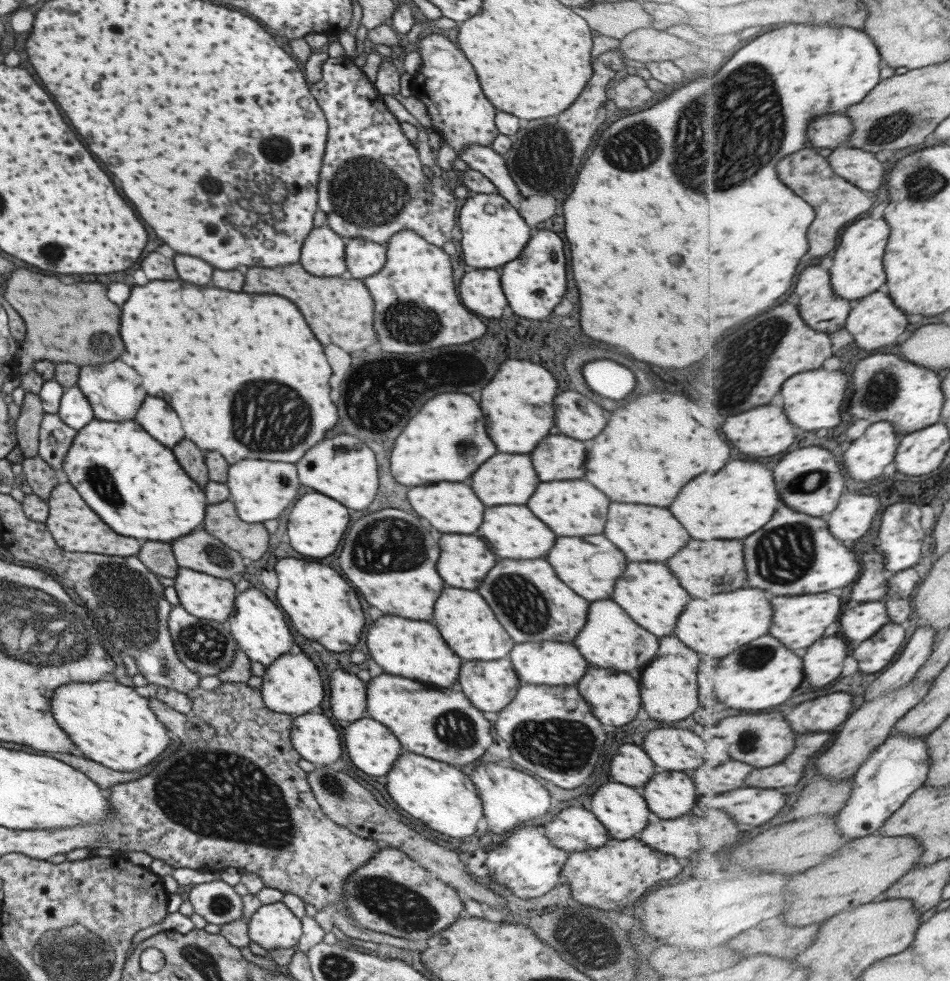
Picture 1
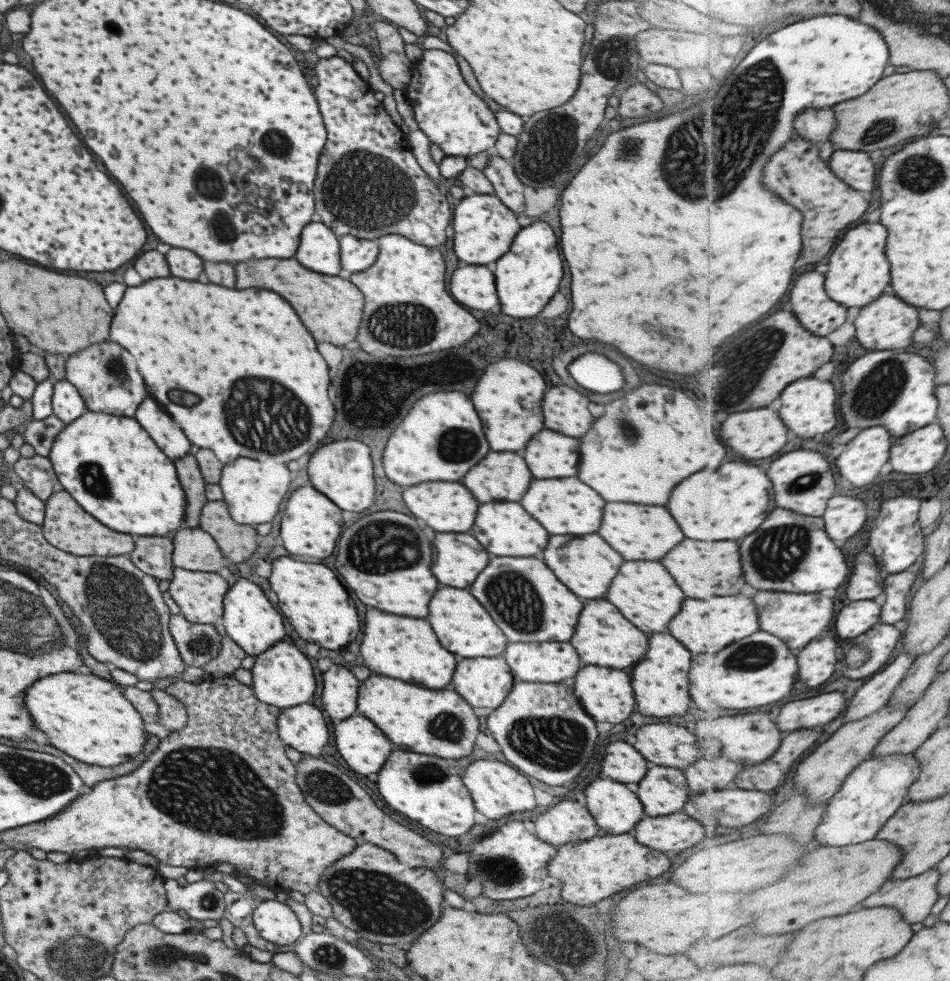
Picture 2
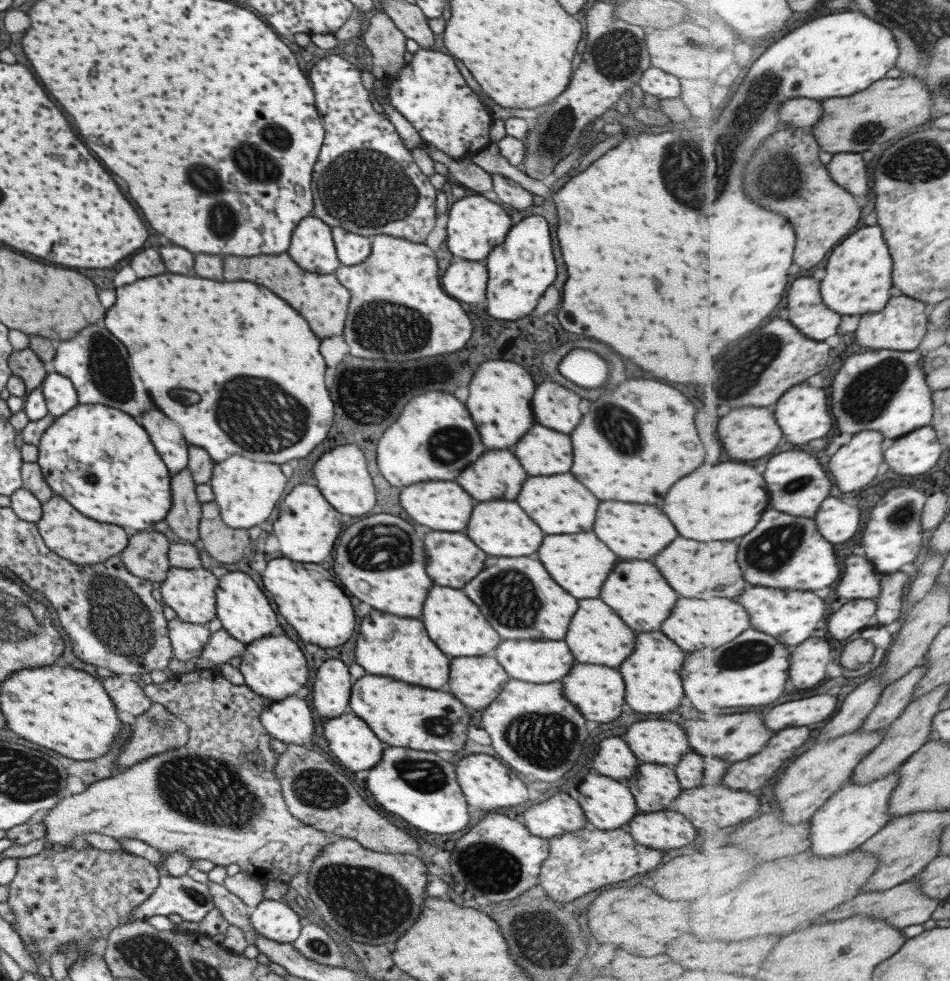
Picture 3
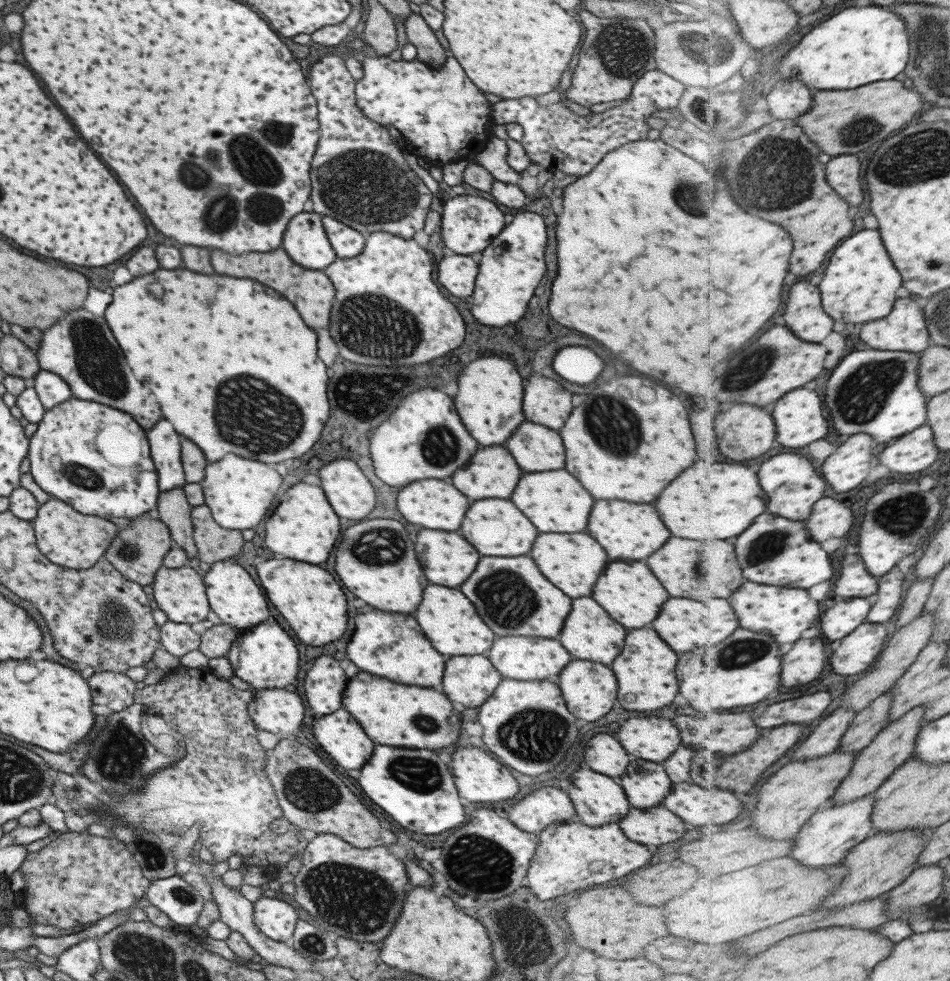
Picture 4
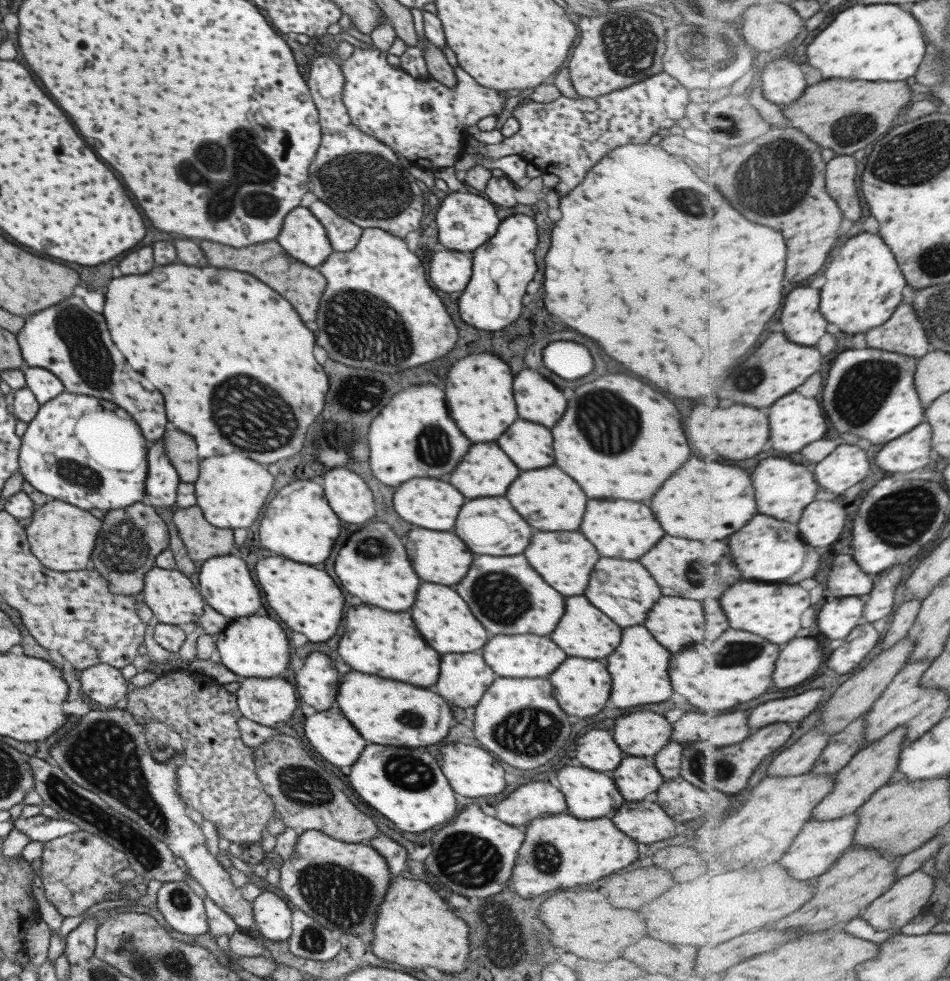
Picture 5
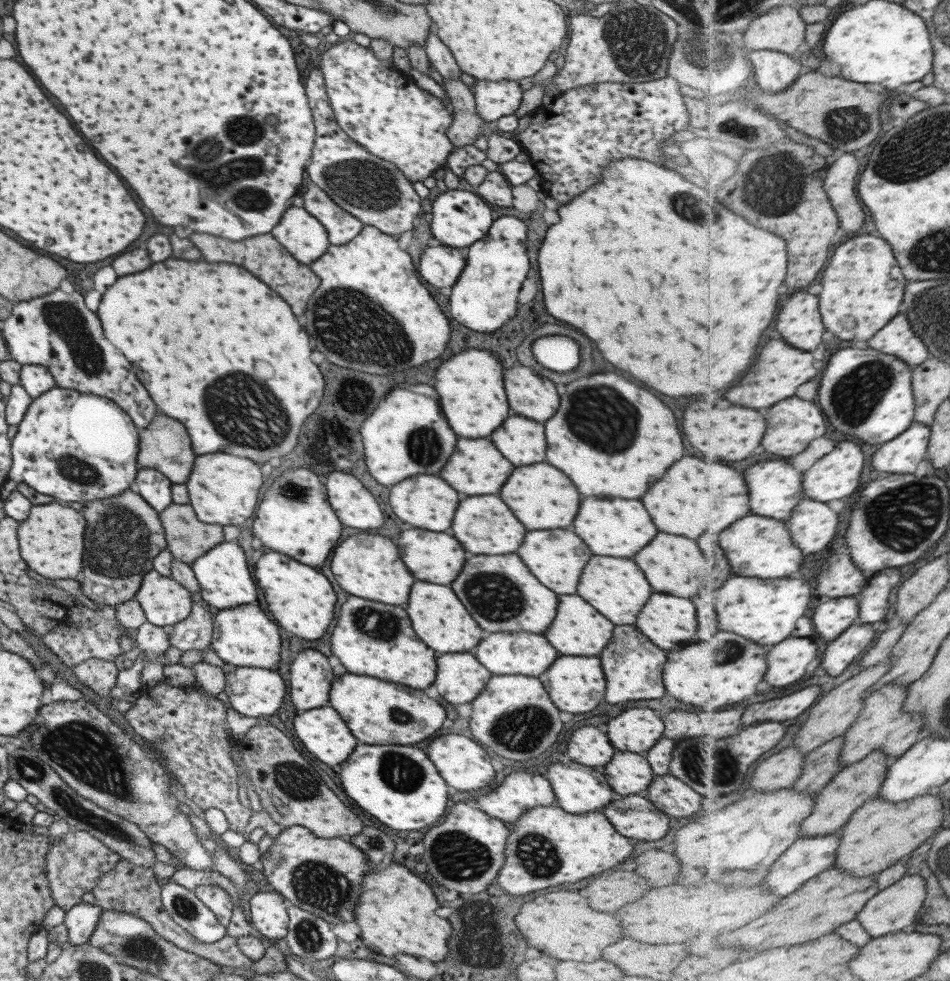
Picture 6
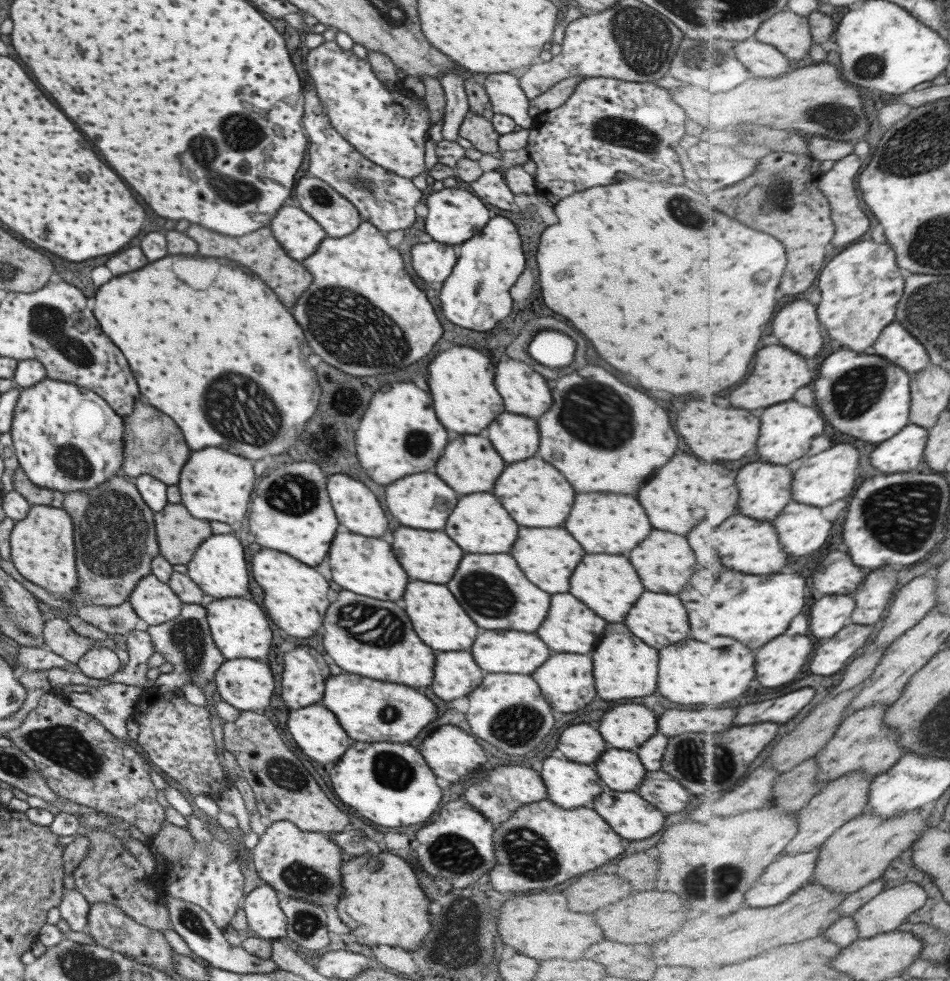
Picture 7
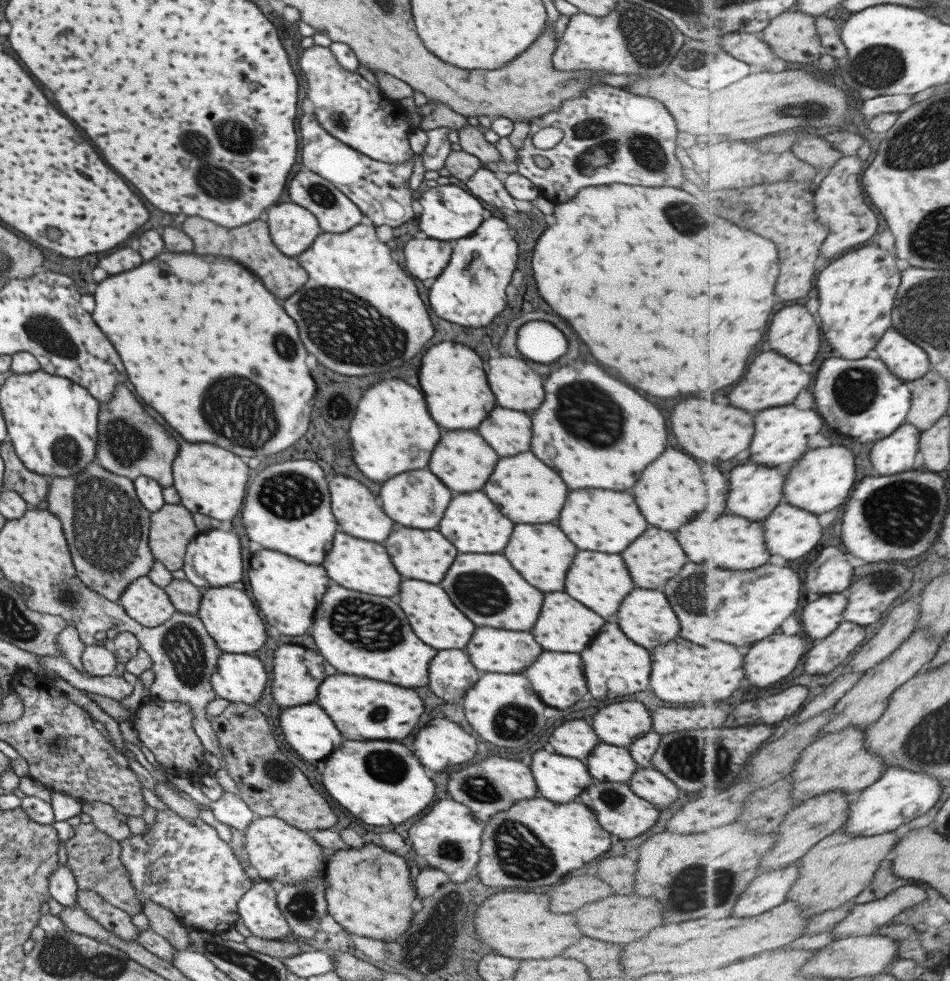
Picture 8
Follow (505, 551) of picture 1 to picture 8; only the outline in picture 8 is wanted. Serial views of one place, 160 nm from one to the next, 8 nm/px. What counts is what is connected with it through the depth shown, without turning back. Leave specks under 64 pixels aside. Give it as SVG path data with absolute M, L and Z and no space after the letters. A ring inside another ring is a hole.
M469 492L469 494L457 494L451 498L439 528L437 528L453 546L457 552L475 552L475 554L495 554L501 552L509 540L509 534L513 530L513 524L493 506L493 502L483 492Z

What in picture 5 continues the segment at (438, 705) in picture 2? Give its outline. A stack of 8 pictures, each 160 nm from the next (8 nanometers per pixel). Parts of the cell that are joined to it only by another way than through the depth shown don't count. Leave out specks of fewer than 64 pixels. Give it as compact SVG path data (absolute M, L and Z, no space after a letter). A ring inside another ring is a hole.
M353 670L343 674L343 678L339 678L335 702L343 712L343 716L355 728L359 728L357 732L363 736L363 740L371 744L423 749L429 744L443 740L451 724L449 706L437 694L403 682L367 676Z

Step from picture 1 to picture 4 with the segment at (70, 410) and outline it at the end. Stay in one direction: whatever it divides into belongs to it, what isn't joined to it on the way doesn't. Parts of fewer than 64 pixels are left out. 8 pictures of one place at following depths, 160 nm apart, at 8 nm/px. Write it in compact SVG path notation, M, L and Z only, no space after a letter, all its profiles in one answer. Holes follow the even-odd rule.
M41 369L29 385L35 389L44 410L49 410L53 405L72 396L68 384L61 377Z

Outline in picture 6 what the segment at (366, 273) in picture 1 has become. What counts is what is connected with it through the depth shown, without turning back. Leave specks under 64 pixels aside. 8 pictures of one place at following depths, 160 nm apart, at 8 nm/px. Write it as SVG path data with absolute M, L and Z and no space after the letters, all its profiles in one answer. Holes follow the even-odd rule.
M316 185L302 189L297 202L323 225L328 242L335 246L347 244L363 227L362 222L337 206Z

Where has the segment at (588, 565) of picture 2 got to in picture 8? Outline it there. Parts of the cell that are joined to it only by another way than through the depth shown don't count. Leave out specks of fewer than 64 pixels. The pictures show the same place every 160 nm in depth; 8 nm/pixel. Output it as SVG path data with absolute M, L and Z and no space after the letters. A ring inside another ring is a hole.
M537 524L537 526L515 526L511 532L511 538L503 550L505 558L511 562L511 566L541 592L559 592L563 590L565 572L569 568L569 562L575 554L575 546L565 538L565 534L551 524Z

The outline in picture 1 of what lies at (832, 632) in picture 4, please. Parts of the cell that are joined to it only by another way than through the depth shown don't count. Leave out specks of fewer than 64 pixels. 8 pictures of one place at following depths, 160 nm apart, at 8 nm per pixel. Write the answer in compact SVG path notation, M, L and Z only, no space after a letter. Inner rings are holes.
M884 600L861 604L853 610L847 610L844 616L845 618L841 618L843 634L859 642L865 642L871 636L876 636L885 625L892 622Z

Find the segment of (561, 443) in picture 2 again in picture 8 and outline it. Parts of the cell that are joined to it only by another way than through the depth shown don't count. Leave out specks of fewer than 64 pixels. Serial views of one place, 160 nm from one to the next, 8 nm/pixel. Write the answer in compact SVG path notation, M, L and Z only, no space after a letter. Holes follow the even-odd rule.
M493 408L485 422L477 428L477 434L499 454L499 456L513 456L519 452L529 450L531 438L531 422L529 416L507 410L507 408Z

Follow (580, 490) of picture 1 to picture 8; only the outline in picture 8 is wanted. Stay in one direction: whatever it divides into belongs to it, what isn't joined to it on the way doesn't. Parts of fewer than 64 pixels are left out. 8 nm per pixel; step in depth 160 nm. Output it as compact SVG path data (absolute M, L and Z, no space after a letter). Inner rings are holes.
M525 452L509 458L499 458L493 474L483 486L483 494L495 506L499 506L501 514L505 514L513 524L545 524L557 520L567 496L567 488L549 466L537 460L531 452Z

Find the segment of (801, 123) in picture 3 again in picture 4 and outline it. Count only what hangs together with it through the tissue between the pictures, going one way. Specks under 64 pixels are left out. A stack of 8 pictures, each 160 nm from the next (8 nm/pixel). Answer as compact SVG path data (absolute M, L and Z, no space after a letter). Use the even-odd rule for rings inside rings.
M781 80L777 86L775 84L765 96L775 119L797 119L812 109L813 94L801 80Z

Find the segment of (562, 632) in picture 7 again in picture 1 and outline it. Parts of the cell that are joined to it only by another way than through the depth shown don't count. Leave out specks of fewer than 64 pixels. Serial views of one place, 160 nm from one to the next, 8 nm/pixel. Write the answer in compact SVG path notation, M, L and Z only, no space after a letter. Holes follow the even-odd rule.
M599 600L589 604L587 622L573 640L573 646L593 666L613 668L619 672L627 672L631 678L639 678L645 664L655 656L657 638L653 640L653 634L637 626L615 602Z

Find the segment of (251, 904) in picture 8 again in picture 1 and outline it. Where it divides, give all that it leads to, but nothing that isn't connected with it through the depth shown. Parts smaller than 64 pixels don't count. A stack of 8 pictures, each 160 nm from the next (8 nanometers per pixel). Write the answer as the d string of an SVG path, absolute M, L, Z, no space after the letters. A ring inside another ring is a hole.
M281 901L263 904L246 922L247 934L266 951L272 948L291 948L301 936L300 920Z

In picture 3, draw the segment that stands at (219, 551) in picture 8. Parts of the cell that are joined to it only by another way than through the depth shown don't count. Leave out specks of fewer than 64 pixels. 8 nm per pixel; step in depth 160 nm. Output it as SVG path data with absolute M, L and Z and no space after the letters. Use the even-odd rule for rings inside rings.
M227 572L217 579L216 588L216 618L221 623L222 629L235 640L244 645L268 636L269 632L277 626L275 612L269 606L267 598L259 590L259 586L243 572Z

